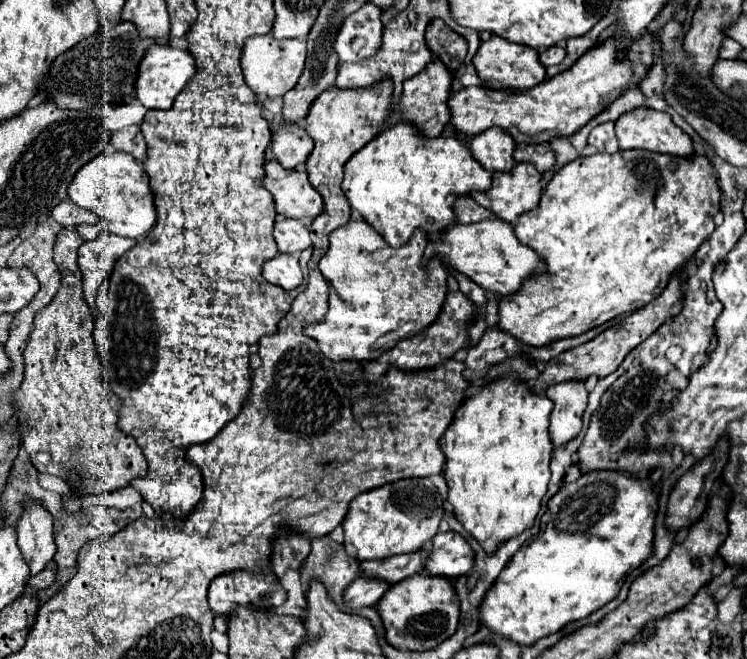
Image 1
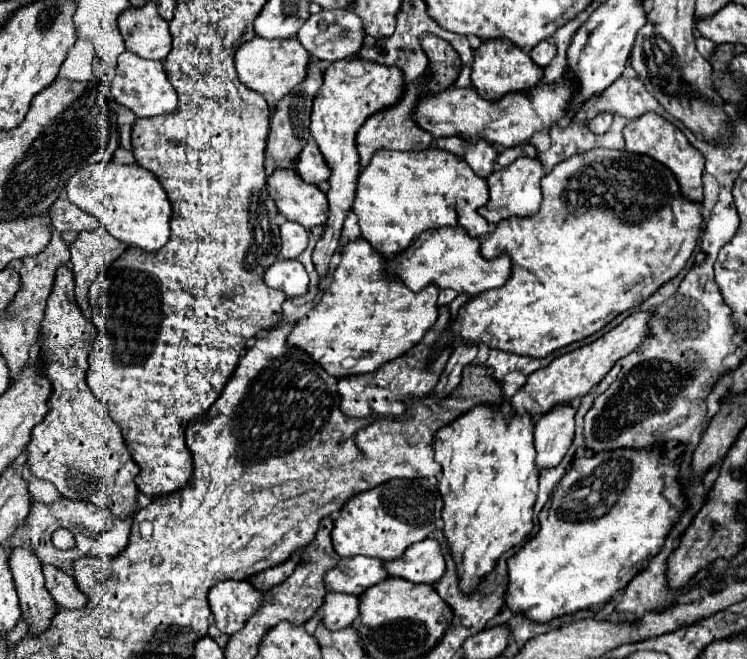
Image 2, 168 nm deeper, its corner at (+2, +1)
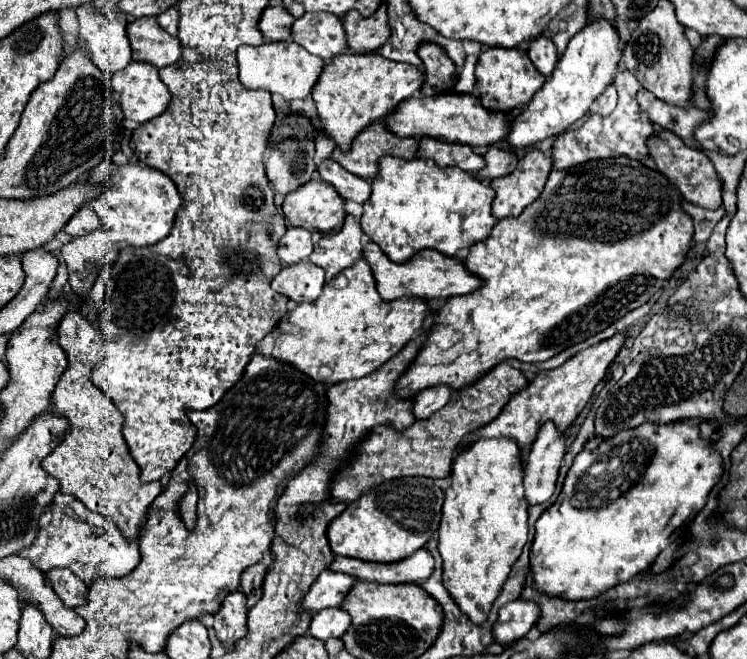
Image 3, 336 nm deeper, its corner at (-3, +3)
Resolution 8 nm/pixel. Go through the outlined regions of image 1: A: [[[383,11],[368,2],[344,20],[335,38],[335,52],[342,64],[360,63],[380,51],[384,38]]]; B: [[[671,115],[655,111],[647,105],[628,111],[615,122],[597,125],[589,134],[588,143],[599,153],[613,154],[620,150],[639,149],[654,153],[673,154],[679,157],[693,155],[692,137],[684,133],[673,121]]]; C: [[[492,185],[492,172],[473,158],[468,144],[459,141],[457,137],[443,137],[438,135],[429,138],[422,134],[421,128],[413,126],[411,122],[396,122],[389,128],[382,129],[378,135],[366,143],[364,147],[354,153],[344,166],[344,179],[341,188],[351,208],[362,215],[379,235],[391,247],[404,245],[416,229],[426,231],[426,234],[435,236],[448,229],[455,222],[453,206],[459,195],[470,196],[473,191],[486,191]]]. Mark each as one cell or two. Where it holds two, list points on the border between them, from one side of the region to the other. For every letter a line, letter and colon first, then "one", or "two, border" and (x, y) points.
A: one
B: two, border (614, 122), (613, 130), (620, 149)
C: one

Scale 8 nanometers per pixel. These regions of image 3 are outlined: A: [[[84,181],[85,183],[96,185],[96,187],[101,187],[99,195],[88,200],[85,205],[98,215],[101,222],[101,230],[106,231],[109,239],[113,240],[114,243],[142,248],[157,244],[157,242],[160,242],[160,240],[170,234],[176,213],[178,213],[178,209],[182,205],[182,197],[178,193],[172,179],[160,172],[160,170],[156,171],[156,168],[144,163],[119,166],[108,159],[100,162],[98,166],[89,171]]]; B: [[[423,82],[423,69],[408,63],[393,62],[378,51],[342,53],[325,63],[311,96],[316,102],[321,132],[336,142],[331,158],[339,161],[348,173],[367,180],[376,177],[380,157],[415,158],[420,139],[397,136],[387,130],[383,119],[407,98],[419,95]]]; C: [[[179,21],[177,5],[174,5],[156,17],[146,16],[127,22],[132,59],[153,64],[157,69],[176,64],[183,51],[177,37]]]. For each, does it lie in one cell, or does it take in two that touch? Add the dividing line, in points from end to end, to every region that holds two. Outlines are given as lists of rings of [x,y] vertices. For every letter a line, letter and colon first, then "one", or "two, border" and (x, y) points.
A: one
B: two, border (382, 119), (372, 121), (351, 142), (347, 151), (336, 147)
C: two, border (156, 17), (156, 22), (165, 31), (176, 36)

